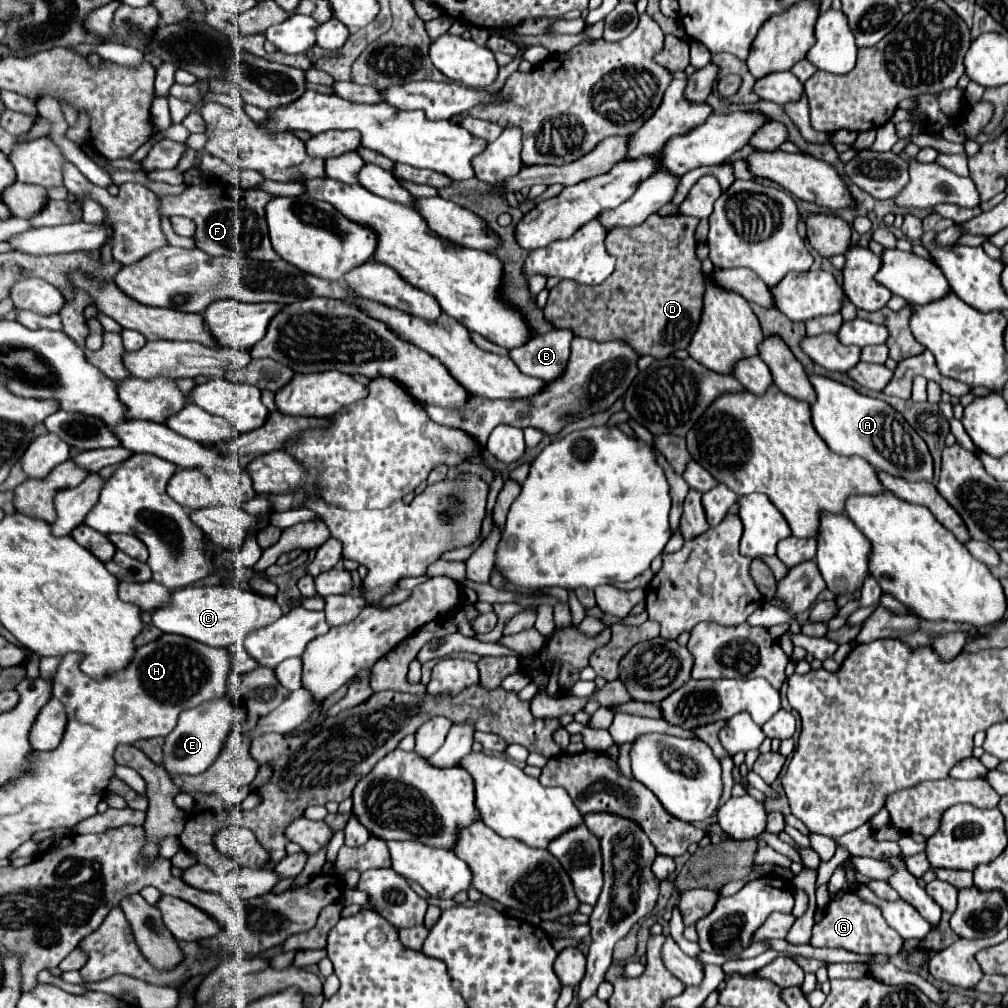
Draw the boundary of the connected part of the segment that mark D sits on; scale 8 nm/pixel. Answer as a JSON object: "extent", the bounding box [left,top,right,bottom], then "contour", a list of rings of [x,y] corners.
{"extent":[545,214,703,358],"contour":[[[673,214],[673,216],[649,216],[637,228],[611,228],[607,232],[607,248],[617,258],[615,272],[599,286],[585,286],[573,280],[561,280],[547,298],[545,318],[555,328],[571,328],[575,336],[591,338],[597,342],[625,340],[641,356],[665,358],[679,348],[687,348],[691,336],[701,322],[703,312],[703,274],[701,262],[695,256],[695,228],[697,218]]]}

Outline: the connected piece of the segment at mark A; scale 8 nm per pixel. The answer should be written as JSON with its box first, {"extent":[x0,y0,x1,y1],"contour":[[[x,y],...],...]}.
{"extent":[809,376,933,482],"contour":[[[809,376],[817,400],[811,406],[813,426],[827,446],[839,456],[861,456],[877,472],[905,476],[913,482],[933,482],[933,458],[925,440],[887,402],[863,396],[853,388],[825,376]]]}

